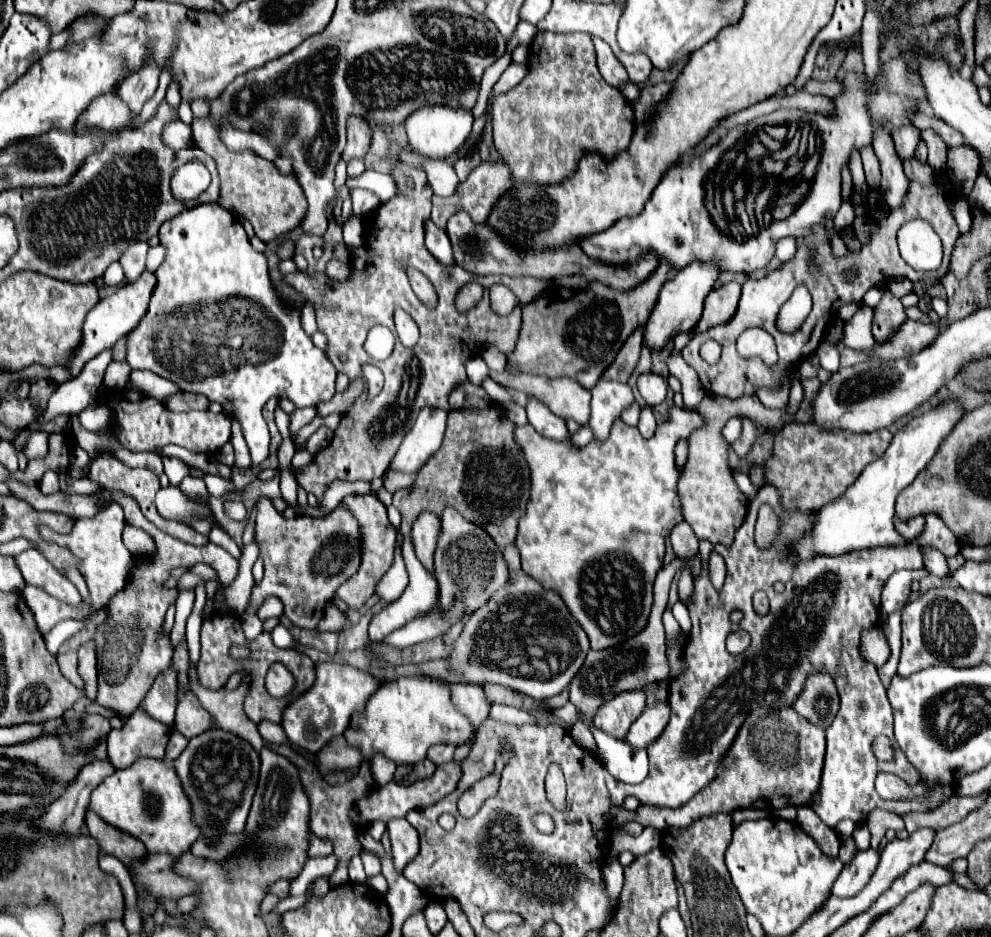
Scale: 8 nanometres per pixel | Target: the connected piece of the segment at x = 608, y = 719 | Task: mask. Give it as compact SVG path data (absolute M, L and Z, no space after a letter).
M644 690L620 692L596 712L594 726L614 738L624 738L630 724L642 714L644 708L646 708Z

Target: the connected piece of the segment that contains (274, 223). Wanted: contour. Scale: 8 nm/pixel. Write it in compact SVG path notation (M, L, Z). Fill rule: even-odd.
M212 118L192 122L192 140L216 162L220 174L220 206L236 210L238 218L248 220L254 228L254 234L260 240L264 242L280 240L302 224L308 204L304 200L304 194L300 192L300 184L296 184L296 178L292 174L280 176L272 162L256 156L250 150L244 150L240 154L230 152L218 138L216 122Z

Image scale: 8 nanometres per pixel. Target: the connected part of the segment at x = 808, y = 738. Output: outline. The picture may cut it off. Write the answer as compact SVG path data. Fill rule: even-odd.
M792 706L784 708L754 708L744 724L740 726L732 746L722 758L722 764L716 772L716 778L704 786L688 804L682 804L680 808L658 808L658 806L638 806L634 812L628 812L622 806L612 806L608 810L606 820L612 824L612 828L618 828L626 822L638 822L642 826L650 826L656 830L664 828L684 828L688 822L698 820L704 814L716 814L716 812L734 812L738 808L760 808L760 810L772 810L772 808L782 808L786 804L790 806L806 806L808 800L816 794L816 788L820 786L820 776L822 776L822 764L824 764L824 750L826 750L826 736L824 730L810 724L806 718L796 714Z

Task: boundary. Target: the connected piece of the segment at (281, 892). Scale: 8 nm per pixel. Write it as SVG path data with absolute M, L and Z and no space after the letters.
M278 880L274 884L268 884L266 894L274 894L278 898L286 898L286 896L290 896L290 884L292 884L292 880Z

